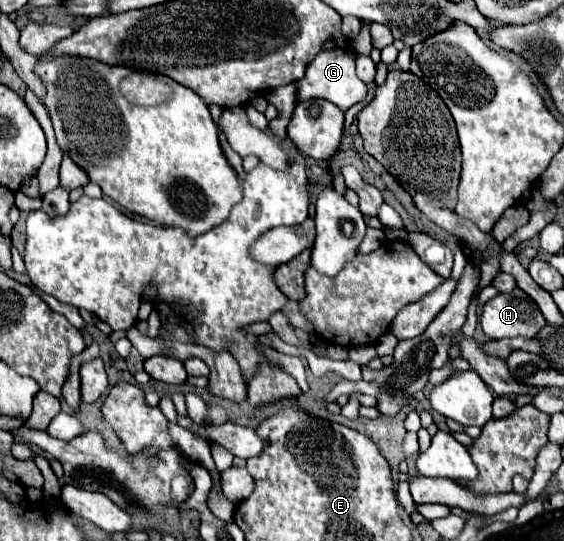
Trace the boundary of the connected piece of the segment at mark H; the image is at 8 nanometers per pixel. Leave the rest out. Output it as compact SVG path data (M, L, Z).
M514 288L486 302L480 324L490 340L502 340L514 336L534 338L546 320L536 302L520 288Z

